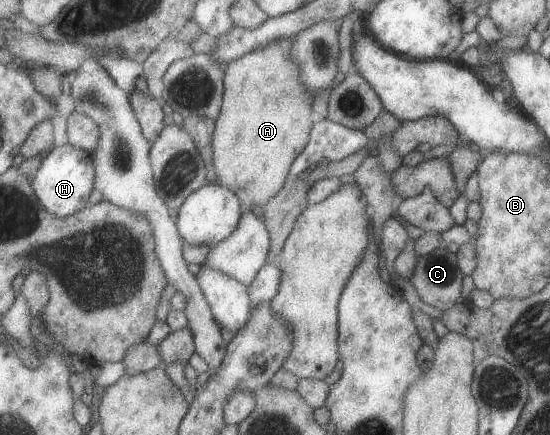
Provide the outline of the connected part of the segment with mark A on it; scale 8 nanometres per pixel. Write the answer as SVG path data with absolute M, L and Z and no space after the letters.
M297 35L275 40L261 50L255 50L241 60L226 66L226 97L221 117L215 130L215 165L217 180L221 186L235 190L242 199L243 210L265 210L271 200L281 193L291 178L291 170L297 158L307 149L315 127L313 106L315 98L303 82L301 66L291 58Z

